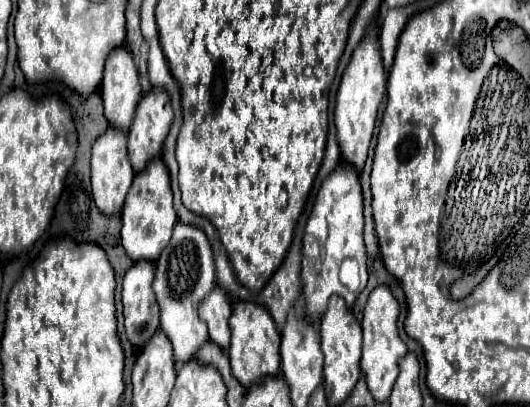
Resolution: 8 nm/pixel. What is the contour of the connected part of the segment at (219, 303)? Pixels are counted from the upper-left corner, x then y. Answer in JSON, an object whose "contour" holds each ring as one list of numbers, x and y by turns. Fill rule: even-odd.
{"contour":[[218,284,210,290,210,296,206,296,206,300,200,304,200,318,208,326,210,340,214,340,220,348,228,348,230,344,230,310,230,298]]}

